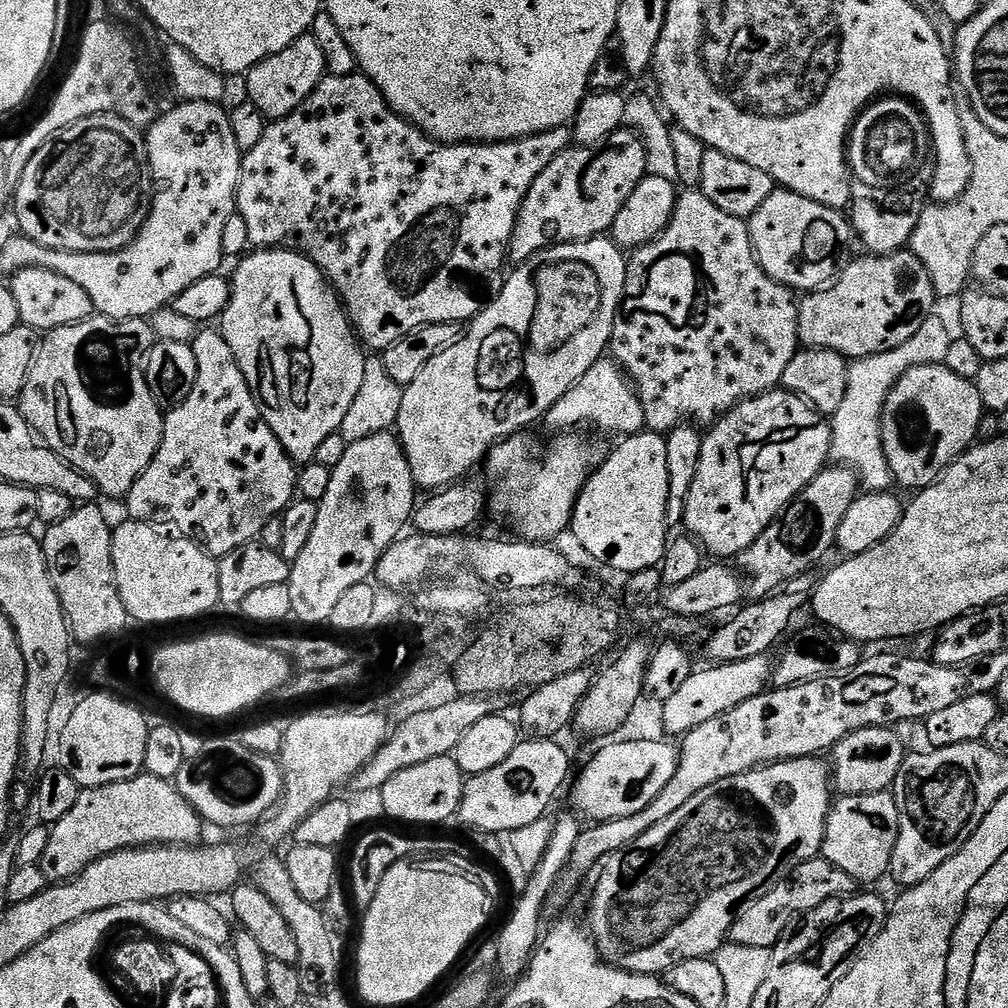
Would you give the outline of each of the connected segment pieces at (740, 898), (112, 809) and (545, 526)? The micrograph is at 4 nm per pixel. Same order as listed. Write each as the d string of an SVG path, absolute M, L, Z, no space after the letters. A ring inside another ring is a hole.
M815 756L781 760L754 768L750 772L743 772L734 778L726 778L722 782L714 782L714 786L706 786L706 790L698 790L698 794L694 794L694 798L690 798L686 806L681 806L675 814L670 814L670 818L658 822L658 826L646 830L646 834L634 838L634 842L630 842L622 850L613 852L603 861L599 869L600 877L596 880L596 889L592 892L592 901L588 904L587 927L590 929L592 941L605 961L612 967L622 972L630 972L634 976L656 976L670 970L678 962L686 962L690 958L715 957L717 950L725 947L730 926L734 926L734 918L738 910L746 906L746 902L755 902L762 898L762 894L770 894L772 887L786 879L799 864L815 860L821 855L824 846L824 827L828 821L830 805L834 800L834 792L830 787L830 768L822 761L823 759Z
M141 774L106 786L83 789L74 810L51 825L46 852L40 869L49 882L74 880L98 858L124 848L143 848L157 844L192 846L200 836L200 816L171 780Z
M532 434L508 436L488 453L490 495L486 508L489 513L509 520L521 541L552 542L570 528L576 500L594 468L592 448L580 437L583 435L560 434L539 464L536 455L540 444L528 435Z

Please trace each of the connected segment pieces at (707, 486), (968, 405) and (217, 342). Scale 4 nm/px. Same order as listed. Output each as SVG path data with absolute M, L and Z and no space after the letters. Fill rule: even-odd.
M780 386L773 388L771 392L764 392L761 396L755 396L749 400L742 401L740 404L736 404L726 415L721 416L715 424L711 425L703 433L703 437L702 458L698 458L698 474L694 474L694 486L690 486L690 498L686 498L686 510L684 511L682 528L712 558L726 558L722 556L736 558L739 557L740 553L746 551L758 538L758 534L762 534L762 530L766 530L766 526L773 524L783 513L784 509L793 503L796 497L804 491L804 488L810 486L810 482L814 482L814 478L829 463L832 452L831 423L821 416L811 404L804 401L801 396L795 396L793 392L786 392Z
M945 363L906 370L882 410L882 442L893 481L911 490L929 488L948 465L972 447L984 416L986 409L975 383L954 374Z
M215 327L208 328L205 332L197 331L190 343L194 350L194 358L198 358L198 378L194 378L194 390L190 390L190 398L186 398L186 402L182 402L177 408L171 409L165 415L162 442L154 454L150 466L146 466L144 473L137 478L134 486L127 494L128 513L126 513L126 516L127 519L137 520L143 524L159 526L164 530L175 530L183 539L193 540L195 544L199 544L209 556L219 558L230 554L230 550L238 550L238 546L253 543L263 533L266 522L277 519L284 509L292 503L298 492L296 487L298 468L284 452L278 438L274 438L274 430L270 430L270 426L266 426L266 422L260 413L260 407L256 405L254 394L234 358L234 350L230 350L230 346L226 346L226 338L223 334Z

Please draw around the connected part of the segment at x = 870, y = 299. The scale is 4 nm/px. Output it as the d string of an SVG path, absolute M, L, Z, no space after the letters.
M912 251L889 252L892 252L889 256L864 254L868 256L854 261L853 264L845 263L842 271L831 283L807 293L803 297L804 300L799 301L798 330L800 344L803 347L829 348L853 361L866 358L870 354L882 354L882 350L894 350L894 346L902 346L902 342L918 334L922 322L926 322L928 317L933 315L935 308L932 307L938 304L934 282L930 282L930 274L926 274L926 266L918 262L918 258Z

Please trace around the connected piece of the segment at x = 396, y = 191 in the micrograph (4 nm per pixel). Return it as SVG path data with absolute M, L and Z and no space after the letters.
M353 74L350 76L325 75L317 88L310 94L310 98L306 98L306 102L302 102L302 106L298 106L298 110L294 110L288 116L283 116L280 120L271 121L267 126L269 128L257 138L256 145L254 145L249 152L247 149L247 151L243 153L240 161L240 181L238 182L238 190L236 191L236 212L246 222L246 230L250 234L248 243L256 250L263 250L265 248L287 248L289 252L300 252L306 258L313 260L314 263L324 271L324 277L327 278L329 284L336 289L336 295L340 297L357 337L359 337L369 349L372 347L372 350L383 350L388 348L394 342L398 342L398 338L402 338L406 334L413 332L415 328L421 328L427 324L460 324L461 322L471 322L480 315L482 300L479 300L479 298L472 293L472 288L468 283L471 282L472 276L492 276L503 266L504 256L506 260L506 245L511 241L512 235L514 234L514 226L516 225L516 219L520 213L520 207L526 198L526 194L530 190L530 186L534 186L534 178L538 178L538 174L542 174L542 170L546 170L546 166L550 166L550 162L554 162L554 158L561 156L574 140L573 129L565 126L563 128L539 132L538 134L527 136L521 140L504 140L501 144L442 144L438 140L431 140L427 134L420 131L419 128L415 128L409 120L405 120L403 116L398 115L398 113L386 102L386 98L380 93L378 86L374 86L374 82L363 74Z

